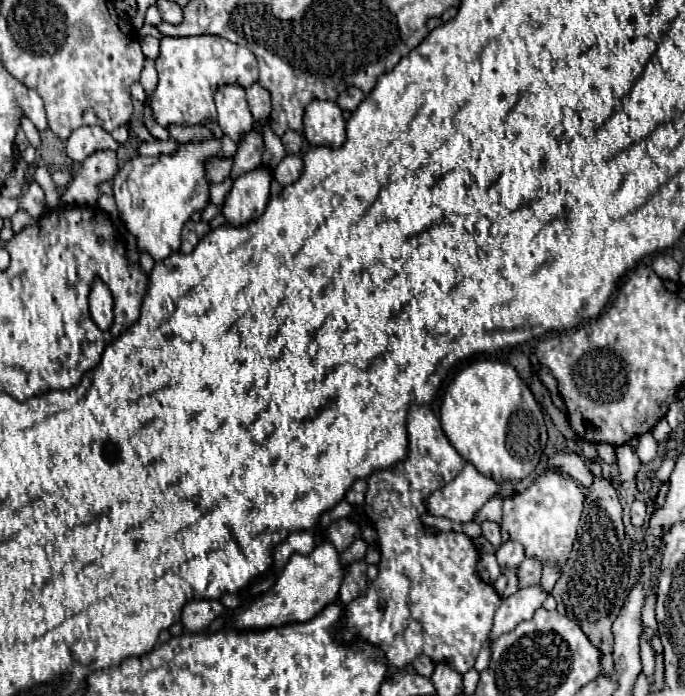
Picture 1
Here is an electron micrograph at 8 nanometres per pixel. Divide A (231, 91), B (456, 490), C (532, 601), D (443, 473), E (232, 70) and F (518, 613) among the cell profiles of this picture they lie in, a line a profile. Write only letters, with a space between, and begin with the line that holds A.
A
B
C F
D
E

